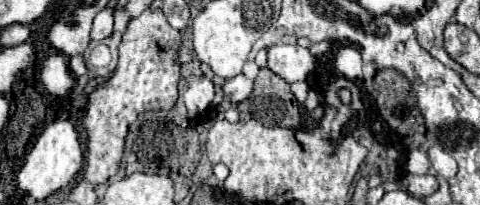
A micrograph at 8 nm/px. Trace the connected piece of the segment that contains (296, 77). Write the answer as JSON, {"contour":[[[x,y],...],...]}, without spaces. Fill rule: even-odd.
{"contour":[[[274,45],[268,47],[268,69],[286,83],[306,81],[306,77],[316,69],[316,59],[300,45]]]}

